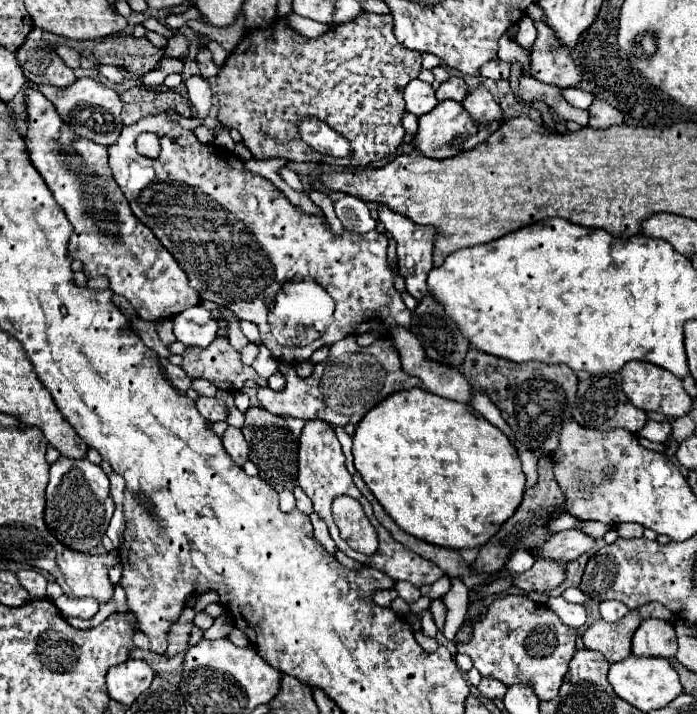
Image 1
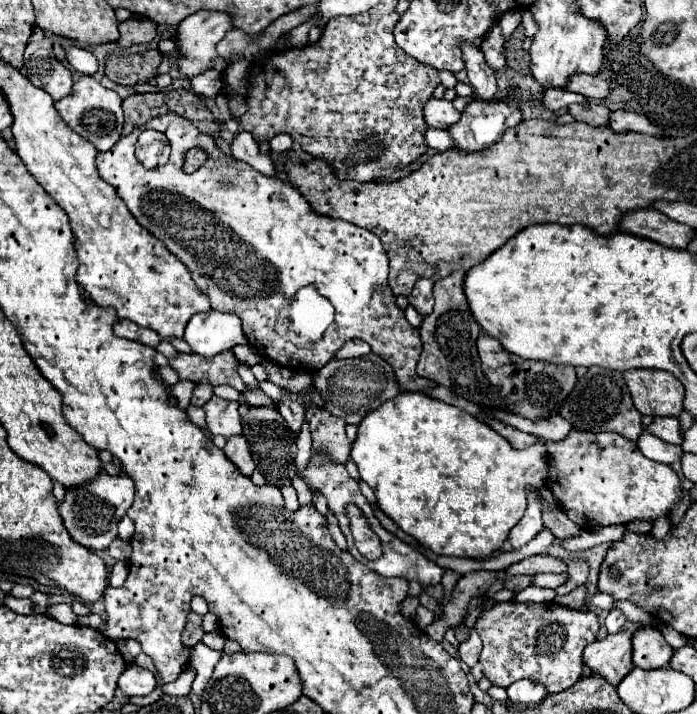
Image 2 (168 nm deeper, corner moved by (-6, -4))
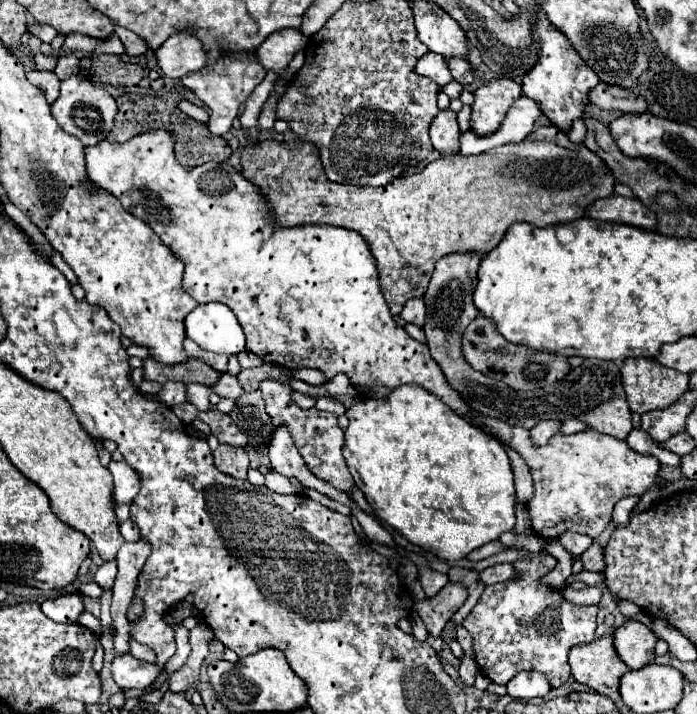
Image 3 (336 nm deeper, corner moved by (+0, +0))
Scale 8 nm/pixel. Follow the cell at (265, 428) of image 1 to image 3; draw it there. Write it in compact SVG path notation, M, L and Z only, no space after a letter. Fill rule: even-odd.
M255 390L251 394L245 392L235 402L237 402L237 406L231 412L231 418L251 438L249 440L251 446L259 446L261 442L269 442L263 438L267 438L271 434L273 424L271 424L271 416L265 412L261 392L259 390ZM253 442L259 442L259 444L253 444Z

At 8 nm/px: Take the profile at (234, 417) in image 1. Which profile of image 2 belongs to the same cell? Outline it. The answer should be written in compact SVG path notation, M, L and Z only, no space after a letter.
M227 385L215 386L213 388L213 393L216 396L229 401L238 401L240 398L240 392L235 390L233 387Z

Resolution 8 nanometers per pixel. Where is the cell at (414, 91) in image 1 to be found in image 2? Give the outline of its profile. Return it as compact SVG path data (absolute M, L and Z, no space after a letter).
M431 98L425 110L425 120L431 128L439 128L439 130L449 130L455 122L459 122L461 114L455 110L455 106L447 100L437 100Z

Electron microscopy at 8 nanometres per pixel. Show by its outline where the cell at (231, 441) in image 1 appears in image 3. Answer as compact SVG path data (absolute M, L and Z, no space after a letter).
M219 444L219 448L213 452L215 466L233 476L233 478L247 478L247 468L249 468L249 456L245 448L229 448L229 444Z

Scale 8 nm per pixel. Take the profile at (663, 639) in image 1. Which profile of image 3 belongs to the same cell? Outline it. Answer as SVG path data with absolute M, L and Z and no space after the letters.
M627 620L621 628L615 630L617 654L631 670L639 670L653 662L655 644L657 636L653 630L637 620Z

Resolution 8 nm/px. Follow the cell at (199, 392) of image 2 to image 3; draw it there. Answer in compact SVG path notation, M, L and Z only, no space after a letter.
M177 382L163 384L163 390L161 390L159 398L169 408L175 406L175 404L183 404L183 402L187 402L187 386L185 384L177 384Z

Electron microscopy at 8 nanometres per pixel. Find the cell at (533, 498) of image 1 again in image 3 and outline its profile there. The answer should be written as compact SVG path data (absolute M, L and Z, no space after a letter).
M449 582L437 596L415 604L413 608L421 614L431 636L439 636L445 624L467 600L467 588L457 582Z

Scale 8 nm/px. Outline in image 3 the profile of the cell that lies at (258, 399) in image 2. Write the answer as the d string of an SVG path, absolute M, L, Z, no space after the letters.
M221 374L217 386L213 386L213 392L219 394L221 398L233 398L233 400L237 400L237 396L241 396L241 392L245 392L245 390L243 390L243 386L239 384L237 376Z

